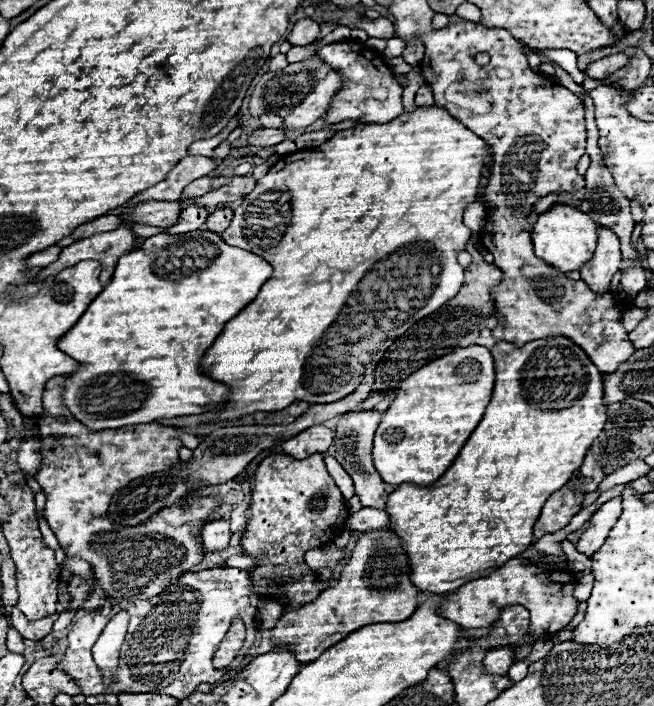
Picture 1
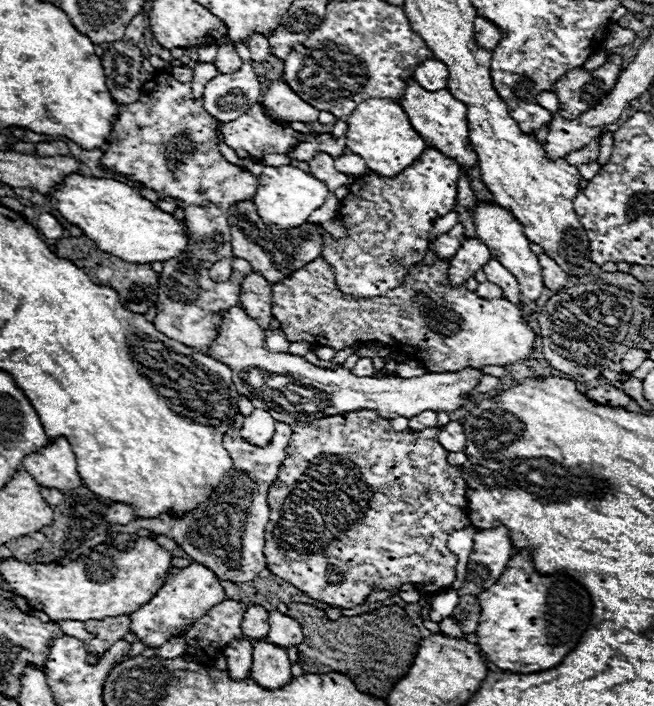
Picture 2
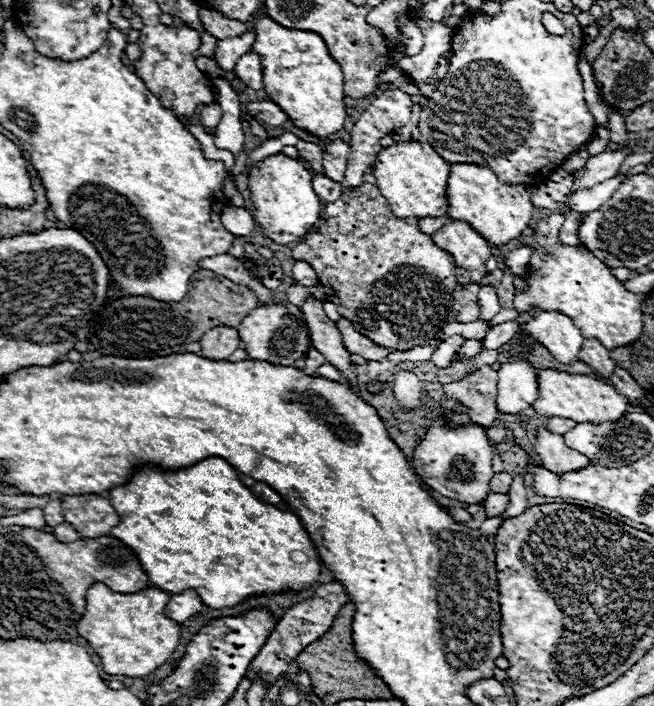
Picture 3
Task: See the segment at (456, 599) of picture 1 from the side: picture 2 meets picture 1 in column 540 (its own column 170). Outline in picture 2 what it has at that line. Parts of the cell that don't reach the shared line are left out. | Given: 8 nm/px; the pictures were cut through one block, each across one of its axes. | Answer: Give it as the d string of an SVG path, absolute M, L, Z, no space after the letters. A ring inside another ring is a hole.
M192 562L186 568L170 568L168 570L168 578L164 580L164 586L156 592L156 596L144 604L140 610L136 610L136 614L130 614L132 618L132 626L130 630L146 644L146 646L162 646L164 642L170 640L170 636L178 636L182 634L186 628L194 626L194 622L204 616L212 606L220 604L222 600L226 600L224 588L220 586L218 576L198 564Z

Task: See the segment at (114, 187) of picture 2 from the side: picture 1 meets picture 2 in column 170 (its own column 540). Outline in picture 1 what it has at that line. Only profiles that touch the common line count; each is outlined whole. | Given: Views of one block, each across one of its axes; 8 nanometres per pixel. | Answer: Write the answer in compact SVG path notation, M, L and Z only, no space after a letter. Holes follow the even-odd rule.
M560 204L540 214L532 230L532 242L534 242L536 256L560 272L580 270L580 266L584 266L584 262L592 258L596 250L596 238L598 238L598 224L588 214L580 212L574 206L560 206Z

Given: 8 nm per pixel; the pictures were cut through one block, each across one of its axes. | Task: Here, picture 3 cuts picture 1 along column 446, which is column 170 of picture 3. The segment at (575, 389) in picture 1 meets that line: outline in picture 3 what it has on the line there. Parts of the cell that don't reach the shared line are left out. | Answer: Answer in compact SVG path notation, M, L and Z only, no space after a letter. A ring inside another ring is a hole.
M210 456L198 464L192 464L188 468L180 468L180 470L162 470L158 466L142 466L140 470L134 472L134 476L122 484L116 486L112 490L108 490L108 500L110 504L116 508L116 514L120 514L120 524L114 526L110 530L110 536L118 538L120 542L124 542L128 548L134 550L134 554L138 556L140 564L144 566L144 570L148 570L148 578L152 582L152 586L170 592L170 594L180 594L184 590L196 590L198 596L202 598L202 602L210 608L232 608L236 604L240 604L244 598L252 596L252 594L266 594L266 592L280 592L282 588L292 588L292 590L304 590L308 588L312 582L316 582L318 574L320 574L320 566L318 566L318 552L308 536L308 532L304 530L300 518L292 512L282 512L272 504L264 504L260 502L240 480L238 480L238 470L226 462L224 458L218 456Z

